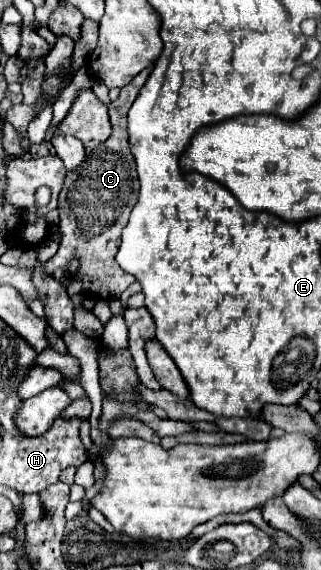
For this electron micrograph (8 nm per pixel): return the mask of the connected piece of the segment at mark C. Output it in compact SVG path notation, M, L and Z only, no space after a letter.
M150 67L144 69L140 75L136 75L132 83L120 91L118 99L108 105L114 133L98 149L86 155L86 159L74 171L66 173L66 181L58 197L60 229L64 237L58 253L54 255L52 261L44 263L44 267L48 273L54 273L56 267L66 269L66 263L72 257L78 257L82 263L80 279L84 281L84 291L94 297L104 297L104 299L120 297L136 281L132 275L124 273L122 267L118 267L116 253L120 247L120 233L128 223L128 215L136 205L140 191L136 163L128 143L126 115L130 105L138 97L140 89L144 87L148 75L150 75Z

